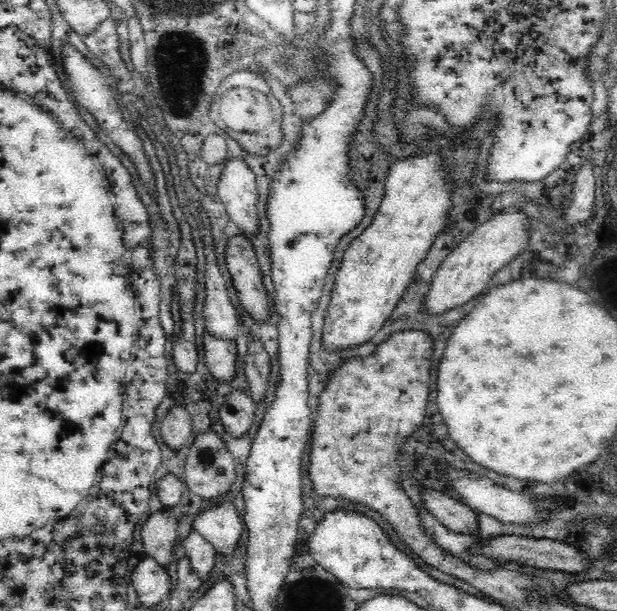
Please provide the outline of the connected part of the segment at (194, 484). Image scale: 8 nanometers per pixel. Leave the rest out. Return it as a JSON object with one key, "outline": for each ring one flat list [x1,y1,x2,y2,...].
{"outline":[[215,429,201,430,195,434,194,442,188,450,185,473,183,475,186,487,203,499,218,498,221,493,226,494,233,482,236,482,235,460,227,450,225,442]]}

